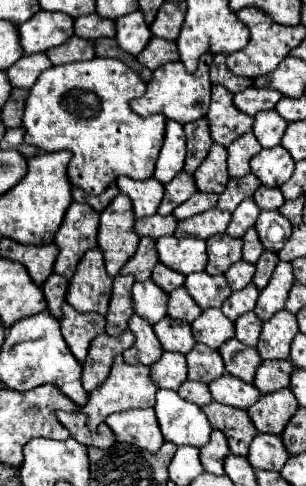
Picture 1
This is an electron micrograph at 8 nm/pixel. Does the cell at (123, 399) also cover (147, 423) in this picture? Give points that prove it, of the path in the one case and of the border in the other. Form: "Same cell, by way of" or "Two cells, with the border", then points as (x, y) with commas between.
Two cells, with the border (104, 423), (104, 421), (107, 419), (107, 416), (110, 416), (111, 414), (117, 412), (154, 407)

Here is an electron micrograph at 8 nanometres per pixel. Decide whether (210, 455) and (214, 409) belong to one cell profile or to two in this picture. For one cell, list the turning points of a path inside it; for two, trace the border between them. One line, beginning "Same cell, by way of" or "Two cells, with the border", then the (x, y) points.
Two cells, with the border (214, 429), (223, 432), (225, 438), (227, 439), (230, 453)

